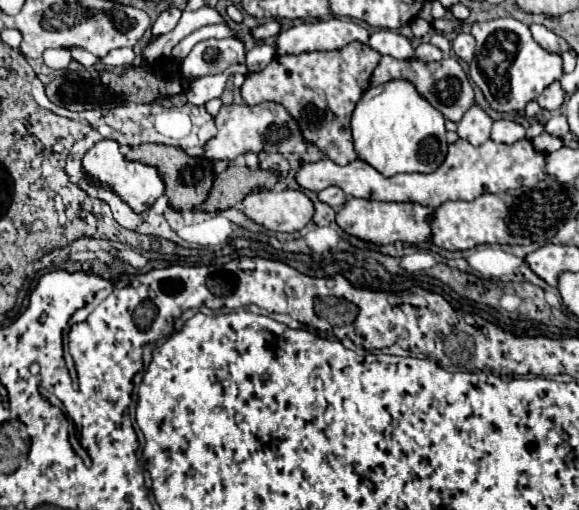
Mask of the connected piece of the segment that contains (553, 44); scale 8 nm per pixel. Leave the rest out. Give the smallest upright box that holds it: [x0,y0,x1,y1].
[530,25,560,53]

